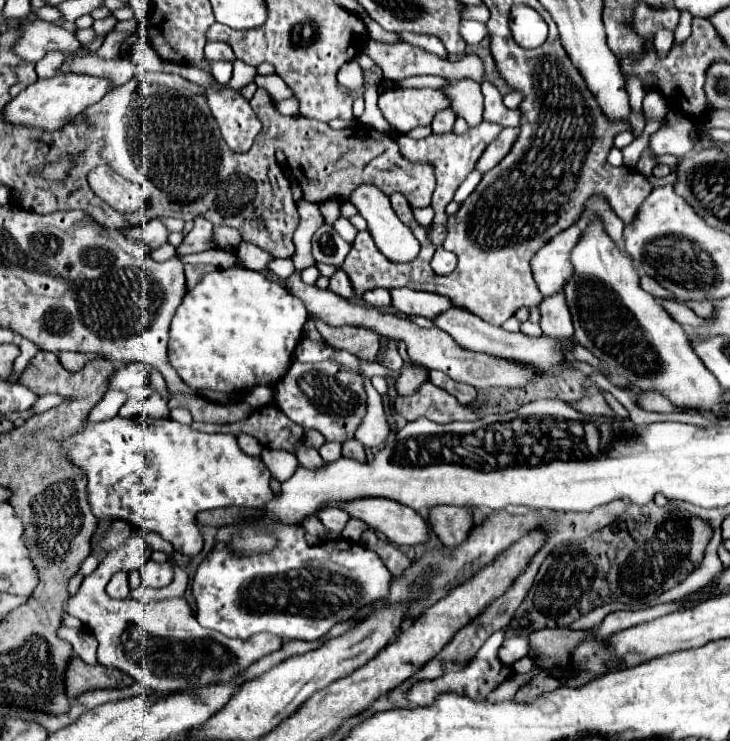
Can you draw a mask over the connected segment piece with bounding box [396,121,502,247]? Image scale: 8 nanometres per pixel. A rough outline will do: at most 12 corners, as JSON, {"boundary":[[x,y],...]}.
{"boundary":[[482,121],[462,135],[396,139],[408,161],[434,167],[430,239],[442,245],[444,207],[502,125]]}

